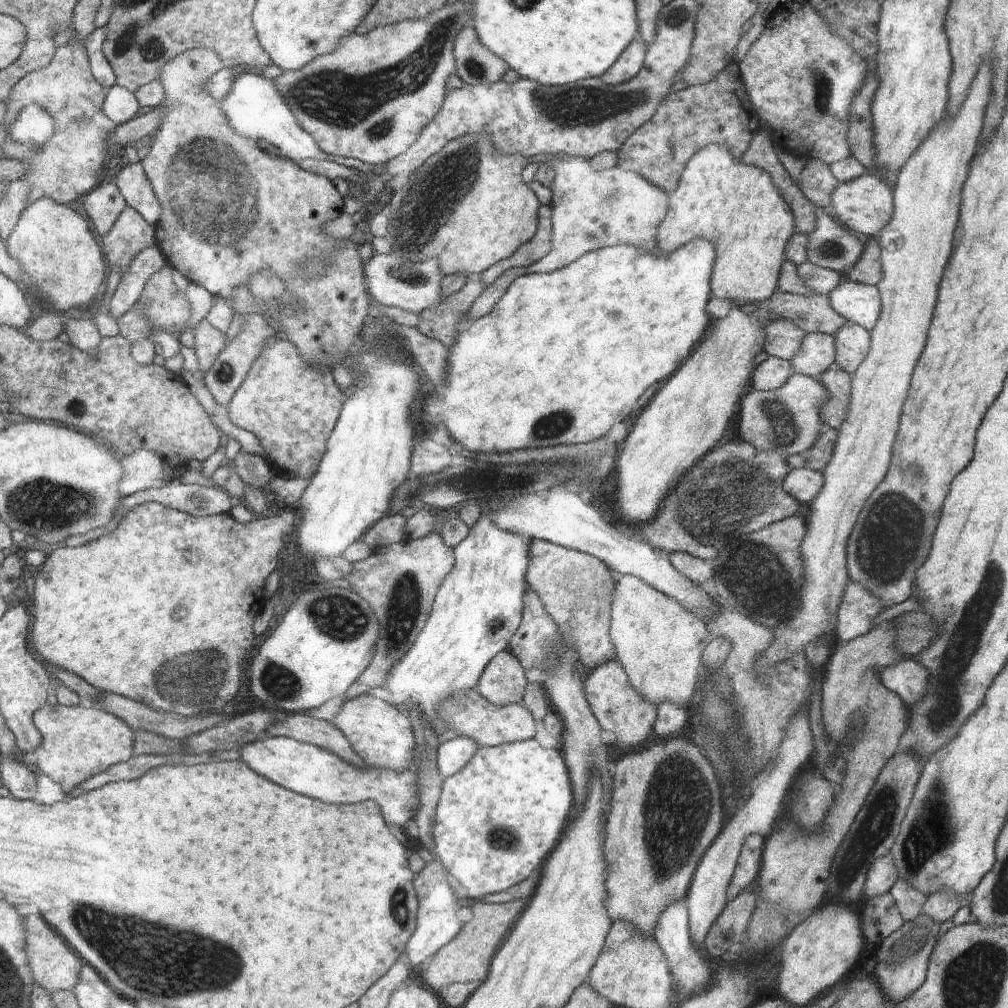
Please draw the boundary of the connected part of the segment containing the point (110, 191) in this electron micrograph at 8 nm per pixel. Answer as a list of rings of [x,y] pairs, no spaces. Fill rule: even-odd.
[[[104,179],[87,194],[83,206],[94,224],[95,233],[101,238],[112,228],[127,204],[118,186],[109,179]]]

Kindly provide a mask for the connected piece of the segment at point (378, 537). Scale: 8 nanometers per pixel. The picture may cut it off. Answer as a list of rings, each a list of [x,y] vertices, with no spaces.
[[[400,513],[398,515],[386,516],[386,518],[382,518],[377,523],[374,523],[373,527],[360,540],[372,550],[391,546],[407,537],[407,533],[404,531],[406,522],[406,518]]]

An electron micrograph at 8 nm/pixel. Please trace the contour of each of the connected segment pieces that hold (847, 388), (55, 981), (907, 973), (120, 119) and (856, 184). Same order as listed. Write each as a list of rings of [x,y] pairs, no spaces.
[[[834,363],[819,380],[828,392],[828,400],[826,404],[822,404],[820,418],[825,425],[839,431],[846,420],[850,398],[852,398],[852,375],[844,372]]]
[[[27,915],[26,918],[26,956],[29,957],[30,970],[32,970],[35,985],[40,985],[50,993],[56,991],[72,991],[81,979],[82,957],[74,954],[62,938],[42,920],[39,915]]]
[[[920,913],[912,920],[904,921],[898,930],[895,930],[888,938],[885,938],[877,951],[877,964],[874,976],[884,992],[897,1006],[911,992],[914,992],[925,980],[930,960],[930,953],[941,935],[941,924],[933,921],[930,915]]]
[[[114,84],[107,92],[102,109],[106,117],[118,126],[126,124],[132,118],[136,118],[134,116],[142,110],[135,94],[128,92],[118,84]]]
[[[866,172],[862,176],[858,176],[856,180],[848,180],[844,184],[838,184],[832,192],[831,213],[853,232],[858,235],[875,237],[886,227],[892,214],[894,214],[894,194],[892,194],[893,184],[886,182],[874,172]]]

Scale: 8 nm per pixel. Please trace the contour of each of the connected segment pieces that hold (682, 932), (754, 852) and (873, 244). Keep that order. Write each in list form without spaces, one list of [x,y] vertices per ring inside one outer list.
[[[685,899],[672,901],[669,907],[658,919],[657,926],[654,927],[653,936],[661,946],[665,955],[669,958],[670,968],[675,980],[675,992],[679,1002],[692,995],[697,995],[707,989],[707,984],[713,979],[713,975],[708,971],[708,962],[703,951],[699,951],[693,946],[689,933],[689,911]]]
[[[752,833],[745,838],[741,848],[740,858],[734,871],[732,882],[729,884],[729,898],[738,894],[741,890],[751,889],[754,878],[762,868],[763,847],[766,836]]]
[[[868,240],[860,260],[844,275],[849,281],[866,285],[878,285],[882,280],[882,250],[877,240]]]

